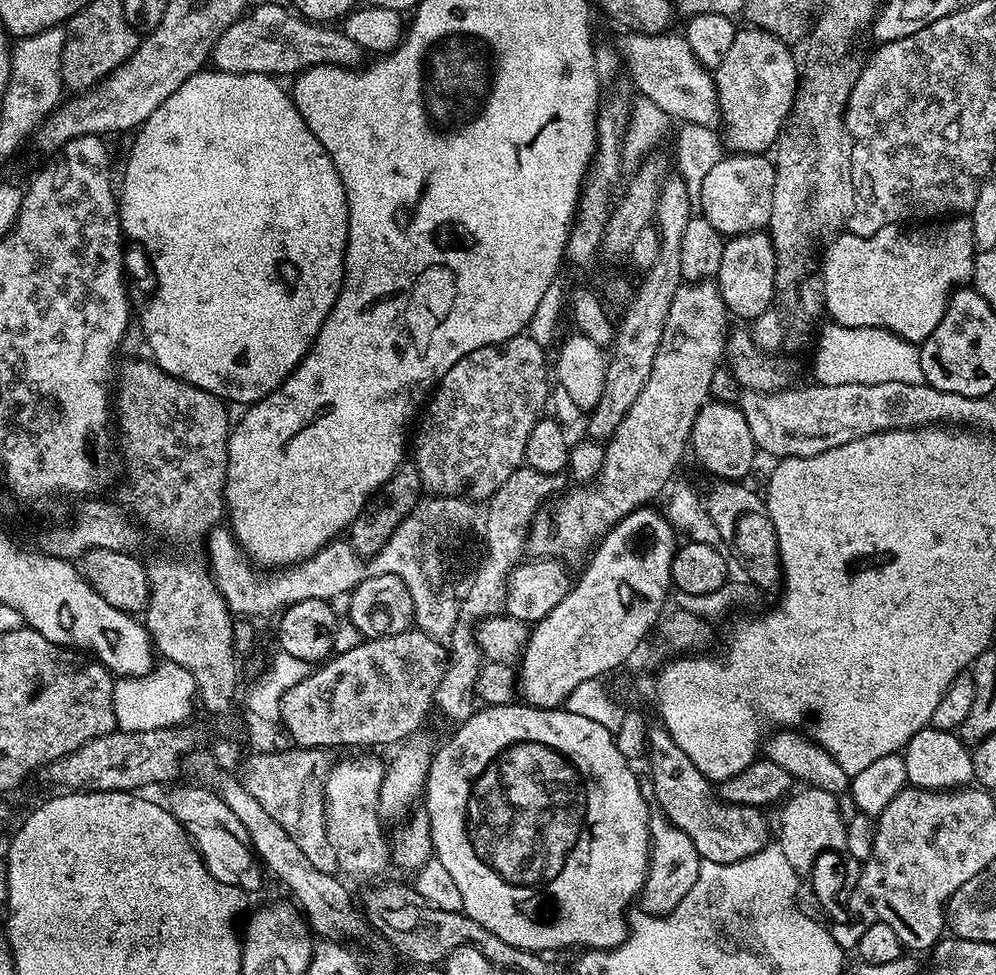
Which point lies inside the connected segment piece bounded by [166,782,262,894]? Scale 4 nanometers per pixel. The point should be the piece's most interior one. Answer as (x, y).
(222, 842)

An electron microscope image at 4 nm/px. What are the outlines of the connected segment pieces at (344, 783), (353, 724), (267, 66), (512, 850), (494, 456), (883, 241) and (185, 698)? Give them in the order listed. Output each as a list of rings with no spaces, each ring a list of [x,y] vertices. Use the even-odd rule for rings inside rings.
[[[356,756],[353,760],[340,760],[336,765],[333,766],[332,769],[328,772],[328,777],[325,775],[322,780],[322,787],[324,790],[324,817],[326,818],[326,834],[330,838],[330,846],[334,846],[334,858],[336,859],[337,869],[342,873],[345,877],[353,876],[356,880],[372,880],[375,876],[380,876],[383,874],[387,868],[390,868],[390,844],[386,839],[386,828],[384,832],[384,828],[380,823],[382,823],[382,817],[380,814],[379,806],[380,806],[380,786],[384,781],[384,770],[385,765],[383,763],[379,764],[378,761],[375,760],[372,756]]]
[[[419,630],[365,639],[352,650],[335,653],[315,670],[309,671],[296,686],[286,690],[281,698],[279,723],[284,724],[291,743],[297,748],[340,748],[343,744],[399,745],[419,729],[416,727],[423,722],[428,711],[433,711],[432,699],[448,664],[448,652],[444,647],[441,641]]]
[[[271,2],[254,8],[230,25],[212,45],[210,60],[215,71],[292,78],[319,64],[354,68],[365,63],[366,52],[339,27],[306,20],[295,11]]]
[[[513,702],[508,705],[487,705],[481,707],[469,720],[465,720],[463,724],[455,729],[456,732],[444,745],[439,749],[435,749],[432,763],[428,765],[428,778],[424,782],[422,789],[422,797],[424,796],[423,811],[428,813],[428,821],[430,822],[430,834],[432,835],[432,851],[434,858],[438,862],[442,862],[442,866],[446,866],[447,873],[450,878],[454,878],[455,885],[458,886],[458,894],[462,894],[462,911],[464,915],[474,918],[474,922],[478,922],[490,934],[498,934],[498,938],[502,938],[502,942],[510,942],[510,946],[518,946],[524,948],[528,952],[538,952],[541,954],[552,954],[555,948],[580,948],[579,950],[607,950],[616,948],[625,938],[628,937],[628,918],[626,913],[629,911],[628,903],[635,901],[640,895],[640,889],[644,886],[644,875],[648,872],[648,817],[650,809],[644,801],[646,792],[640,789],[640,784],[636,781],[636,776],[632,773],[633,766],[630,760],[625,757],[616,745],[616,737],[614,732],[602,726],[601,722],[594,721],[591,718],[584,718],[579,714],[572,714],[567,711],[564,706],[559,708],[536,708],[533,704],[523,702]]]
[[[521,334],[504,344],[471,351],[440,379],[421,413],[412,440],[412,462],[419,470],[421,485],[429,493],[486,500],[523,465],[526,439],[540,419],[550,391],[550,368],[546,366],[544,352],[543,345],[534,342],[531,336]]]
[[[960,214],[931,226],[891,224],[869,236],[833,235],[823,249],[818,279],[824,291],[824,304],[832,315],[829,317],[835,323],[844,328],[886,328],[919,346],[932,333],[934,326],[942,322],[942,314],[948,309],[948,299],[953,292],[971,281],[977,255],[974,226],[967,215]]]
[[[164,660],[144,676],[126,676],[115,681],[116,727],[122,732],[141,732],[183,725],[192,712],[192,700],[194,704],[196,699],[197,688],[190,670]]]

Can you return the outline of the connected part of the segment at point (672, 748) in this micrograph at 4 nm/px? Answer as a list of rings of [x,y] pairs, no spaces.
[[[654,724],[647,729],[646,759],[650,772],[650,794],[659,806],[657,808],[668,820],[674,822],[679,829],[689,835],[694,843],[694,848],[703,861],[729,864],[738,862],[762,851],[765,844],[769,843],[768,824],[764,821],[764,812],[759,808],[751,808],[745,804],[726,804],[723,800],[714,797],[714,788],[711,781],[702,774],[689,755],[676,742],[672,735],[663,728],[663,725]]]

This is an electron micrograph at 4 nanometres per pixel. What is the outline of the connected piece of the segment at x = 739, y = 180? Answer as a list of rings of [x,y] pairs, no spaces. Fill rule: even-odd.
[[[754,152],[724,154],[703,179],[698,208],[704,220],[725,238],[767,229],[775,174],[776,168],[767,155]]]

